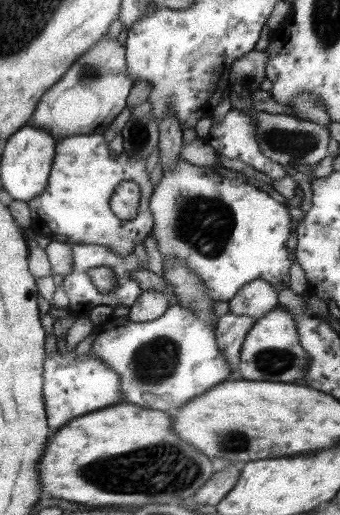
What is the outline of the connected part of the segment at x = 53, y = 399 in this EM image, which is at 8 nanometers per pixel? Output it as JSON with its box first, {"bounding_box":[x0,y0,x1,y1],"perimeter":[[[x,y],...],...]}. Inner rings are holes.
{"bounding_box":[44,347,122,433],"perimeter":[[[66,347],[66,352],[60,355],[56,349],[53,355],[45,355],[44,367],[44,405],[48,411],[49,430],[54,433],[61,429],[62,425],[68,424],[69,420],[101,410],[115,402],[122,402],[119,377],[92,356],[90,351],[75,355],[74,351]]]}

